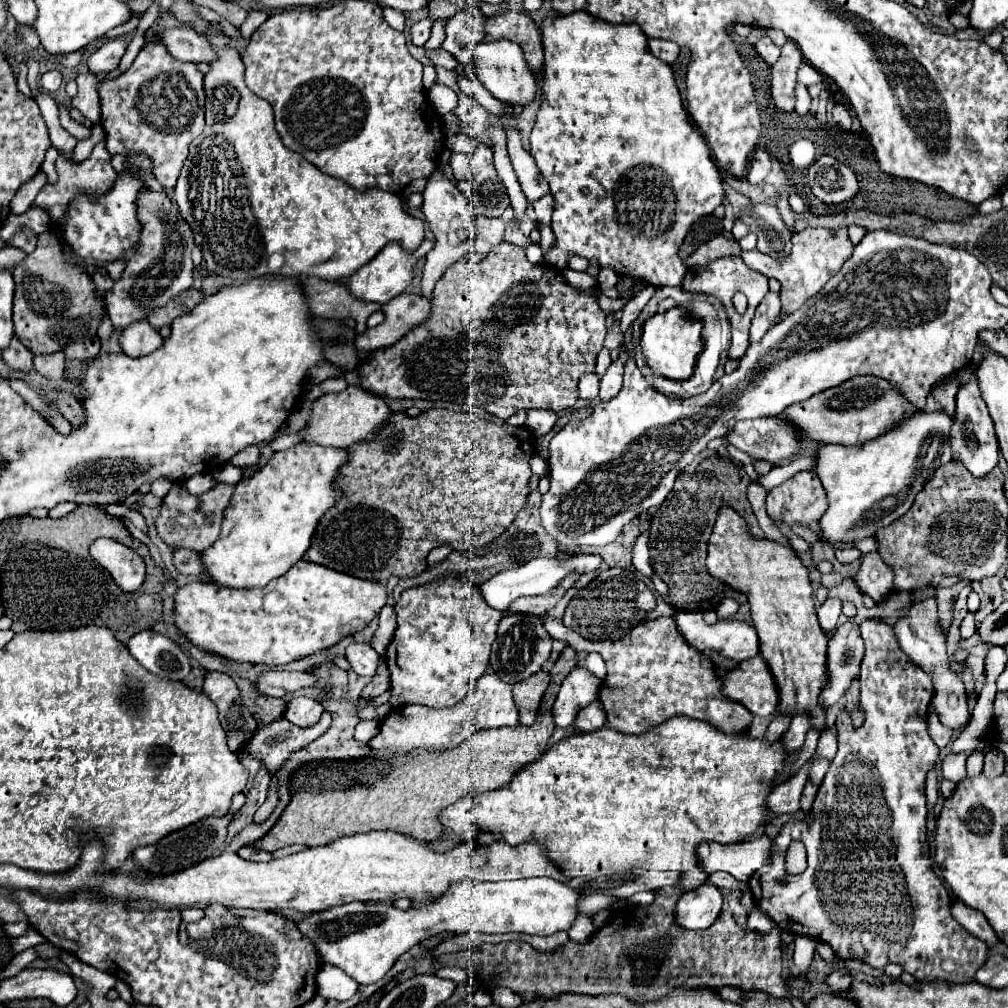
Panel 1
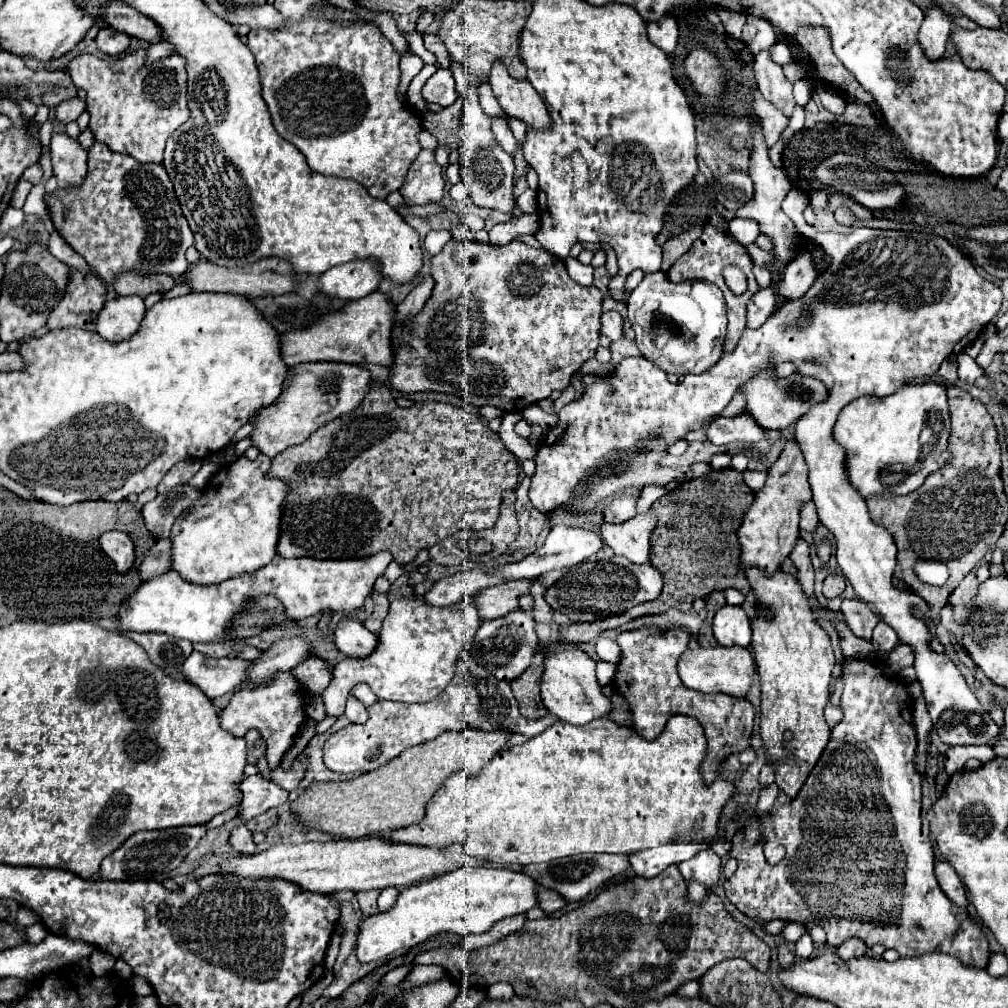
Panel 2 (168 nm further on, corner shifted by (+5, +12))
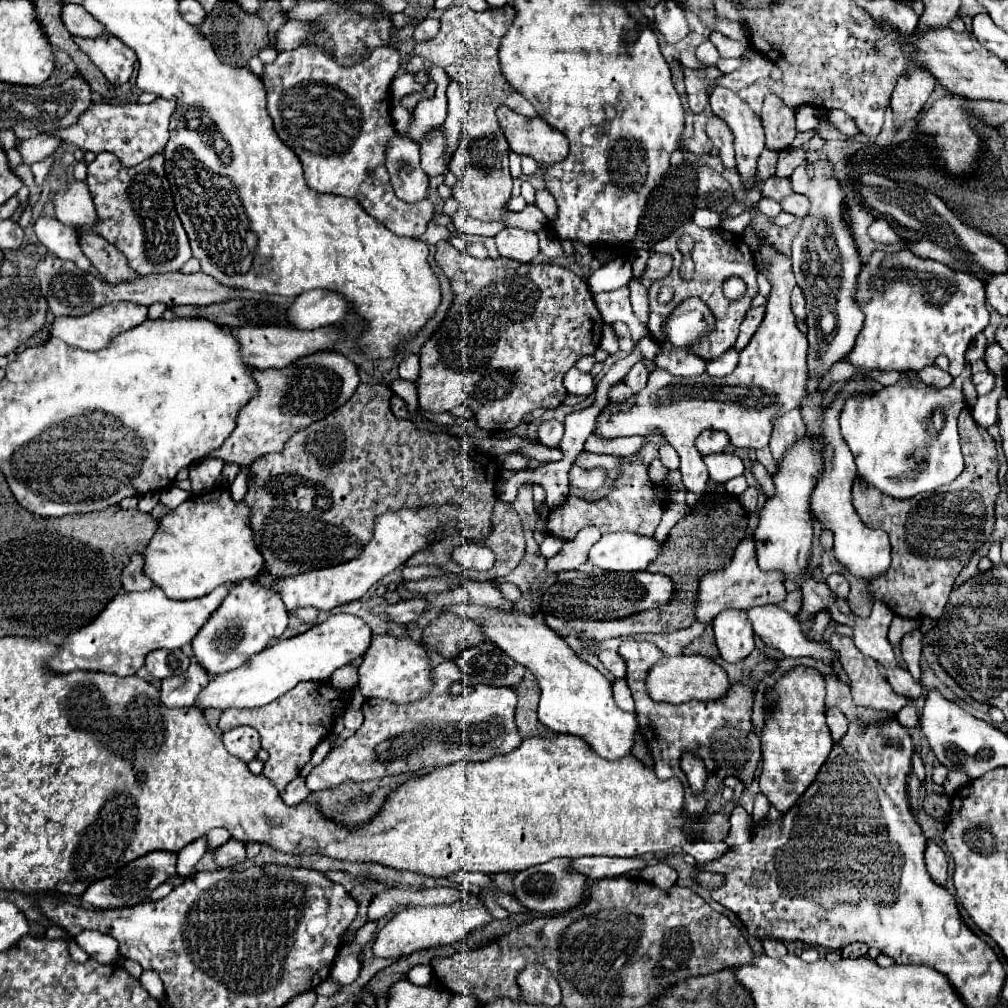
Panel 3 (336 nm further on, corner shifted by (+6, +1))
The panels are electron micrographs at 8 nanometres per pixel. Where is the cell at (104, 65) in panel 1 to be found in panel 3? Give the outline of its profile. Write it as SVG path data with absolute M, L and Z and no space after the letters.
M103 35L97 39L75 37L79 49L93 61L93 65L107 77L113 85L123 85L129 81L135 69L135 51L125 47L117 37Z

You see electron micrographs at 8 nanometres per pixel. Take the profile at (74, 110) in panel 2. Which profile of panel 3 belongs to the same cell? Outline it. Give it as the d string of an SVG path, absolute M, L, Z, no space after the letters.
M37 135L37 137L33 137L33 139L23 141L23 143L17 147L17 151L19 151L19 155L21 155L21 159L23 159L25 165L33 165L33 163L43 161L45 157L49 157L49 155L59 147L59 143L61 143L61 141L55 139L55 137Z

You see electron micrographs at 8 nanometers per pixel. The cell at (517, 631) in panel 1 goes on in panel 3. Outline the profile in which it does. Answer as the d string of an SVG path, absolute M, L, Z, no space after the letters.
M489 643L463 651L457 665L469 681L489 687L515 687L525 673L523 665L517 665Z

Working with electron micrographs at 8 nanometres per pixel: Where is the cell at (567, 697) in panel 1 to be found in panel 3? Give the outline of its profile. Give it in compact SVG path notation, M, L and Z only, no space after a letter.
M515 607L505 611L499 609L501 615L493 615L489 619L479 619L477 623L483 627L483 635L485 641L493 643L495 647L501 647L501 651L505 651L515 663L525 665L539 681L541 687L541 699L539 699L539 721L549 727L555 733L565 733L565 735L577 735L581 739L585 739L589 743L589 747L601 755L603 759L609 761L617 761L625 755L631 753L633 743L635 743L635 731L639 727L635 713L627 713L621 711L615 701L613 701L613 689L611 689L611 681L607 681L607 677L603 677L595 667L591 667L589 663L581 661L573 649L555 633L551 631L545 623L531 619L529 615L517 611Z

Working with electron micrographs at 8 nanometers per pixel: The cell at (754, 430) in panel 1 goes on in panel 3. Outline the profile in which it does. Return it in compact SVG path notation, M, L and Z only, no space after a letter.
M703 431L695 443L695 447L701 455L721 453L721 451L725 451L727 445L729 445L729 439L721 431Z

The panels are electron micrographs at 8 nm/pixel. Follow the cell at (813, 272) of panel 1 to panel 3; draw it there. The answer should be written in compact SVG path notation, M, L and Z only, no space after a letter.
M795 287L791 291L791 311L793 311L793 315L795 315L797 321L805 319L805 297L803 297L803 293L801 293L799 287Z

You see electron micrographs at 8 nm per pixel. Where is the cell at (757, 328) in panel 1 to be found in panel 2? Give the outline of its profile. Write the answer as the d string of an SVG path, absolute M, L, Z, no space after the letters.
M760 288L748 302L748 328L760 328L776 308L776 294L772 288Z

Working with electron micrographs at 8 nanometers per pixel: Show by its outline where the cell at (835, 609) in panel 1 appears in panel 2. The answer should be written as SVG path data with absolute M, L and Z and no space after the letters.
M830 574L830 576L824 580L822 594L824 594L824 598L832 600L832 598L836 598L836 596L840 596L840 594L844 592L844 586L846 586L846 580L844 580L842 576L832 576L832 574Z

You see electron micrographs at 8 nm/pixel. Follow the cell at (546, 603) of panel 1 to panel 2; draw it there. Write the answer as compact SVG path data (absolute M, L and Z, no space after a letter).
M518 580L518 582L506 582L492 588L486 588L484 592L478 592L474 598L482 620L494 620L500 618L516 608L520 608L520 598L524 594L530 594L534 582L530 580Z

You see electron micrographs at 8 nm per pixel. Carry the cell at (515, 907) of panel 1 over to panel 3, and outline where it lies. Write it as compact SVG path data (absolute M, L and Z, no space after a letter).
M469 897L467 901L457 901L451 905L435 905L435 907L407 907L399 911L379 933L373 945L373 953L377 957L403 957L417 949L429 949L435 945L455 943L465 937L467 931L479 929L491 923L491 913L481 905L479 897Z

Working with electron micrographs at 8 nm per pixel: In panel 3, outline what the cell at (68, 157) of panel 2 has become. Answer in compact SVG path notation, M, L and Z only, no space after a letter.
M75 181L67 189L59 189L53 201L55 201L55 215L63 225L81 229L81 227L93 227L93 223L97 223L97 213L85 183Z

